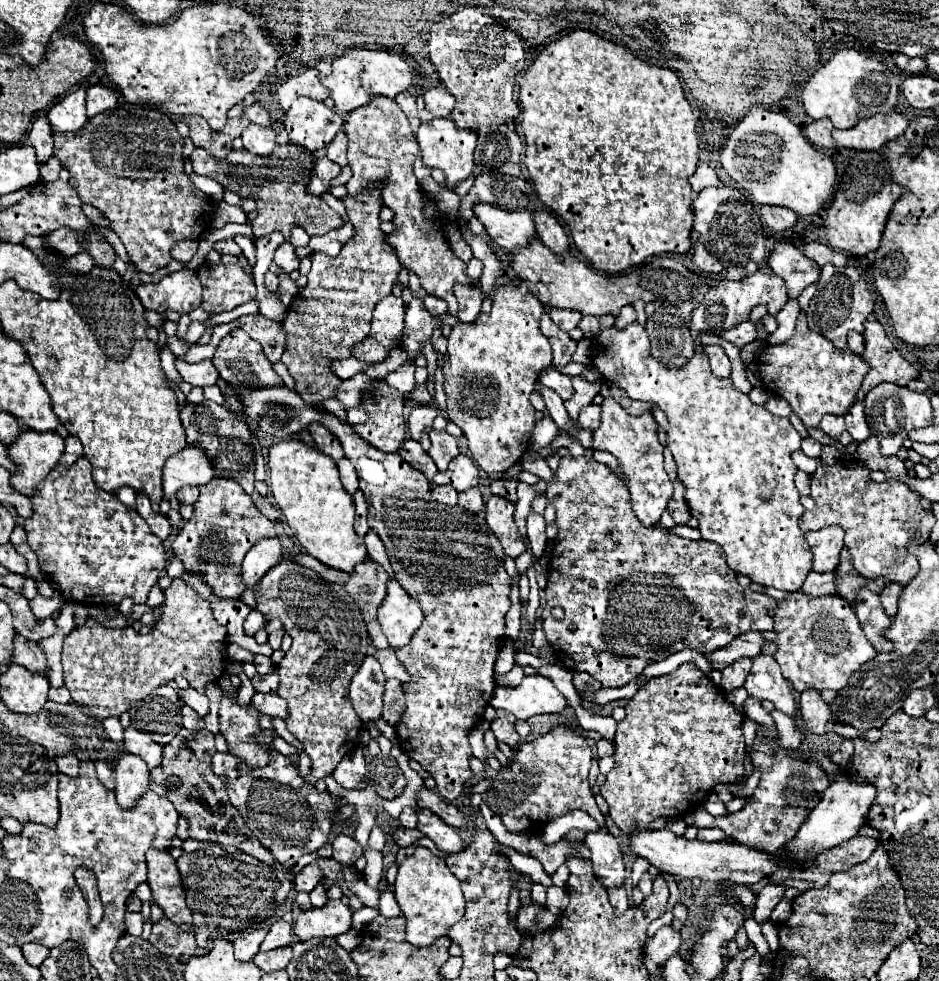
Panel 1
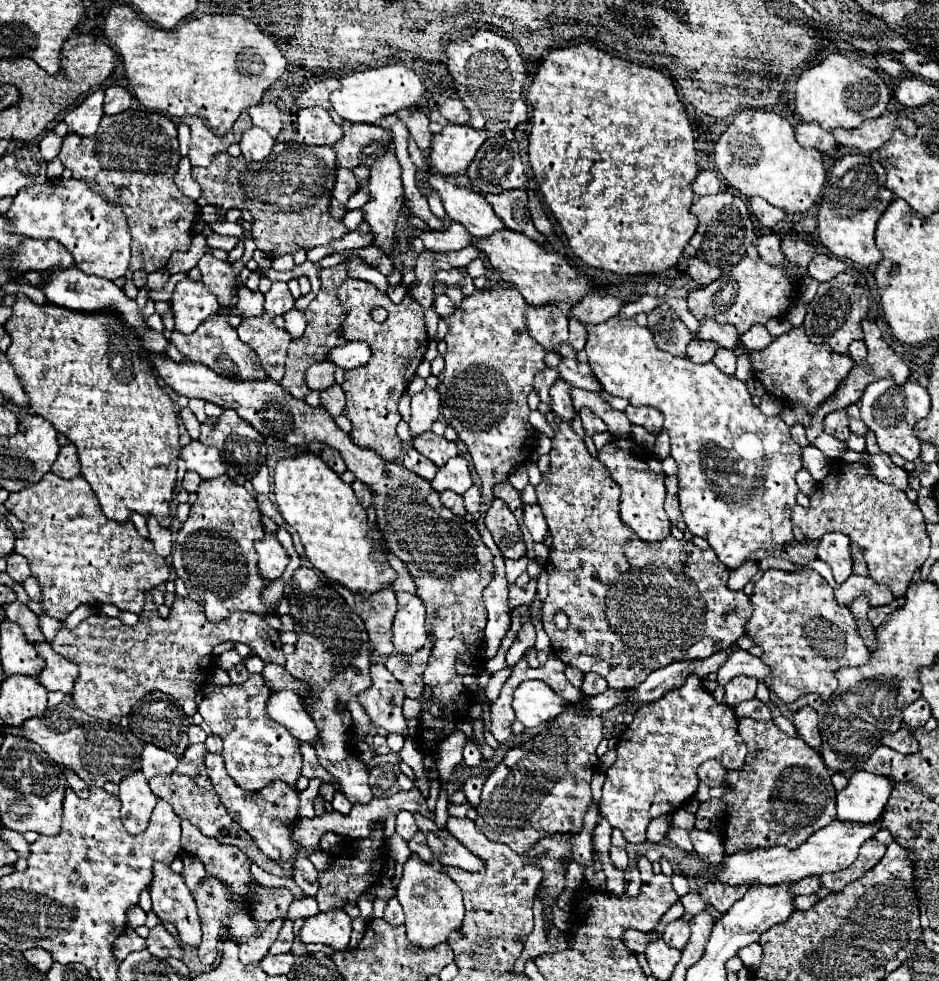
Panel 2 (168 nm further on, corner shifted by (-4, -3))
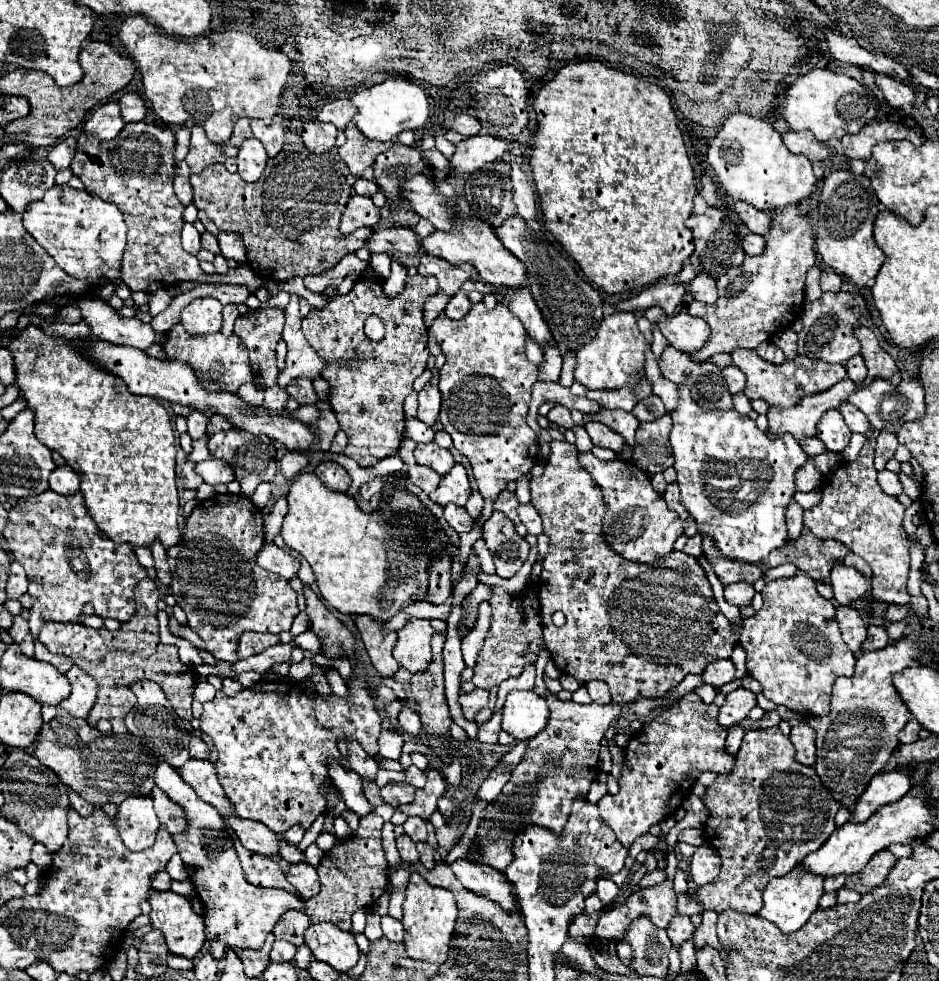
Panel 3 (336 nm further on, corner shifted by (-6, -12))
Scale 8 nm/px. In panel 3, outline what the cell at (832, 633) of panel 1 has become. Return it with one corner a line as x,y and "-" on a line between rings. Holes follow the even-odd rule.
798,572
794,578
768,582
762,590
764,606
744,620
740,644
746,650
746,668
762,684
762,694
802,716
830,712
830,690
838,676
852,676
856,658
842,640
834,604
822,598
816,582

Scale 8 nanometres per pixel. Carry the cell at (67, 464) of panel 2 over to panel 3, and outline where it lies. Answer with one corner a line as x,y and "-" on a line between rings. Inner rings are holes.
68,464
56,466
50,474
50,490
58,494
74,494
80,488
80,476

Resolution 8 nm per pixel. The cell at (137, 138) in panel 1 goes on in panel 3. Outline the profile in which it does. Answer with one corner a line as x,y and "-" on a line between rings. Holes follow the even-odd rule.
144,120
126,124
124,130
110,142
102,142
88,134
80,134
78,138
76,154
70,164
72,172
84,182
88,192
98,194
104,202
114,202
126,218
130,246
126,248
126,258
122,260
122,280
134,292
156,292
184,280
200,282
202,276
204,282
212,284
244,284
252,292
260,286
266,286
266,282
258,278
246,264
236,270
228,270
224,276
208,278
202,272
198,258
184,252
180,244
184,206
172,190
174,146
176,140
168,126
-
144,134
148,134
148,138

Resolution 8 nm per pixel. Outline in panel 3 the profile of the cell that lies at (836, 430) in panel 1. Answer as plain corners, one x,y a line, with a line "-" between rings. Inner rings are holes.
828,410
818,422
818,438
826,444
830,452
842,452
850,442
850,430
838,410

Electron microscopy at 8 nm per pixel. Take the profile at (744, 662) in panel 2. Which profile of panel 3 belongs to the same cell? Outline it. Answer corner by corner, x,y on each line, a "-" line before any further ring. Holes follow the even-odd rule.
720,660
720,662
714,662
710,664
704,672
702,672
702,678
706,684
712,684
712,686
722,686
726,682
732,682
736,678
736,666
732,660

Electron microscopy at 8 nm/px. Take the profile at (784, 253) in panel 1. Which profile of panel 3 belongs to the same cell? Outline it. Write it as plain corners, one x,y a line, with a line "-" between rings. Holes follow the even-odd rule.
750,232
750,234
746,234
746,238
742,242
742,248
748,256
760,256
766,248
766,240
764,240
764,236

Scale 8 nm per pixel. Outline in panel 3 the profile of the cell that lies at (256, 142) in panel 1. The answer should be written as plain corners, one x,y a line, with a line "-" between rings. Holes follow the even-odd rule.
256,138
244,140
236,158
238,158
238,174
246,182
256,182
268,162
268,154
266,154
262,142

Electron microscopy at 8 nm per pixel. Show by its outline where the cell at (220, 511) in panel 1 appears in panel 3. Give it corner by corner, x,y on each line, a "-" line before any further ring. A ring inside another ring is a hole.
214,494
212,498
200,502
184,526
182,542
168,548
168,564
172,570
172,594
178,604
188,614
188,626
206,642
206,650
218,660
236,662
238,634
244,630
280,634
290,630
292,620
298,616
296,592
290,582
262,570
256,564
256,552
264,546
264,522
258,506
250,502
244,494

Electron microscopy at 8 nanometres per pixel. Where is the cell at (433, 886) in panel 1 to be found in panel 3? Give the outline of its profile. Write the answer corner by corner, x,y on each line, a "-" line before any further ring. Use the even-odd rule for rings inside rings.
412,872
408,886
406,886
406,900
402,908
404,908
402,924
406,930
406,936
404,936
406,954
416,960
444,964
448,958
450,940
454,934
456,918
458,918
458,906
456,906
454,894
446,888
428,884
418,872

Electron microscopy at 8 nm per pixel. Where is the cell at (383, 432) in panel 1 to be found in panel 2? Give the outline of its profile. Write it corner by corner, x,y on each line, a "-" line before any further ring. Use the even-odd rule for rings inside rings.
346,279
336,297
346,309
346,319
344,325
340,325
340,333
346,335
348,341
368,341
372,349
372,357
366,365
348,369
344,375
342,389
346,395
346,407
342,415
346,415
352,423
350,437
358,447
372,449
384,461
396,461
402,453
402,443
396,435
396,425
402,419
398,413
398,401
416,375
416,367
420,365
428,347
424,309
412,299
410,287
406,289
402,303
396,305
386,293
358,279
-
374,307
384,307
388,311
388,319
384,323
372,321
370,311

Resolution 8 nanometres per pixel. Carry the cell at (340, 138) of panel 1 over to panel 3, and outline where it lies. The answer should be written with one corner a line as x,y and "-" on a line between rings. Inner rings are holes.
350,124
346,128
346,144
338,148
340,158
348,166
352,176
362,176
366,168
370,168
378,154
386,152
394,142
374,142
360,134
360,130

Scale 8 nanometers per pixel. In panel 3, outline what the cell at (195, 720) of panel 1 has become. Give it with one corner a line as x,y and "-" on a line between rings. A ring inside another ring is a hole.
192,736
192,740
190,740
190,756
198,758
198,760
204,760
204,758
208,758
208,754
210,754
210,750
204,744
204,740
200,736

